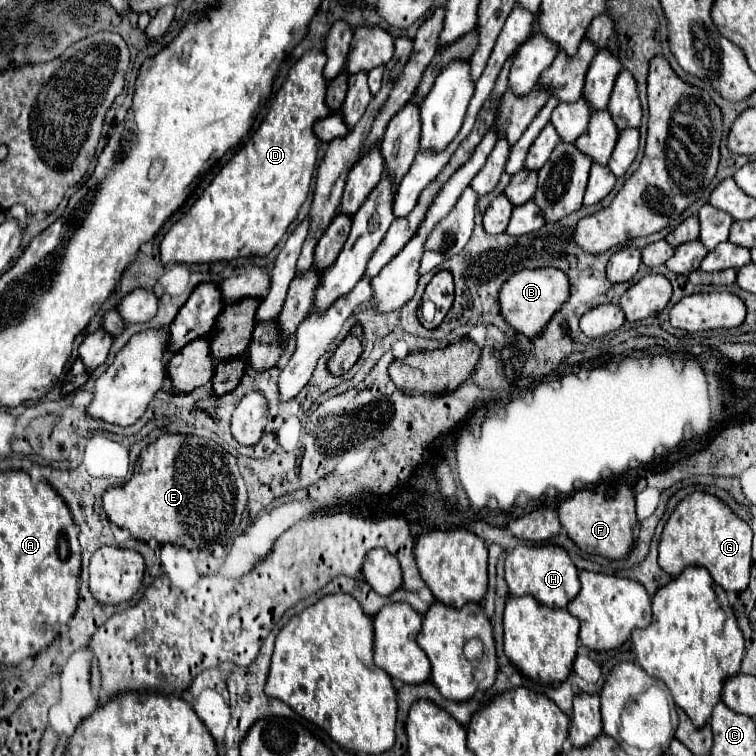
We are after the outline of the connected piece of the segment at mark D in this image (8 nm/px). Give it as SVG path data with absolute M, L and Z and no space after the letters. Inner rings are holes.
M318 49L306 51L302 59L290 69L288 79L278 89L272 99L272 105L262 119L256 133L244 143L242 149L234 153L234 157L220 169L220 173L212 179L212 183L204 189L202 197L184 213L164 235L160 241L160 261L162 263L228 263L238 257L266 257L276 243L286 233L288 225L296 219L298 209L308 197L310 181L316 169L316 157L320 141L314 135L314 123L322 117L328 117L326 107L326 79L322 75L326 63L326 55Z

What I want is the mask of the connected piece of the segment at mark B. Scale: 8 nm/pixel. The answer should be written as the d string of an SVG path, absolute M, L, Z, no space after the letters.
M532 269L512 275L500 289L500 313L506 323L526 337L536 337L550 317L562 307L570 295L570 285L566 273L560 269Z

